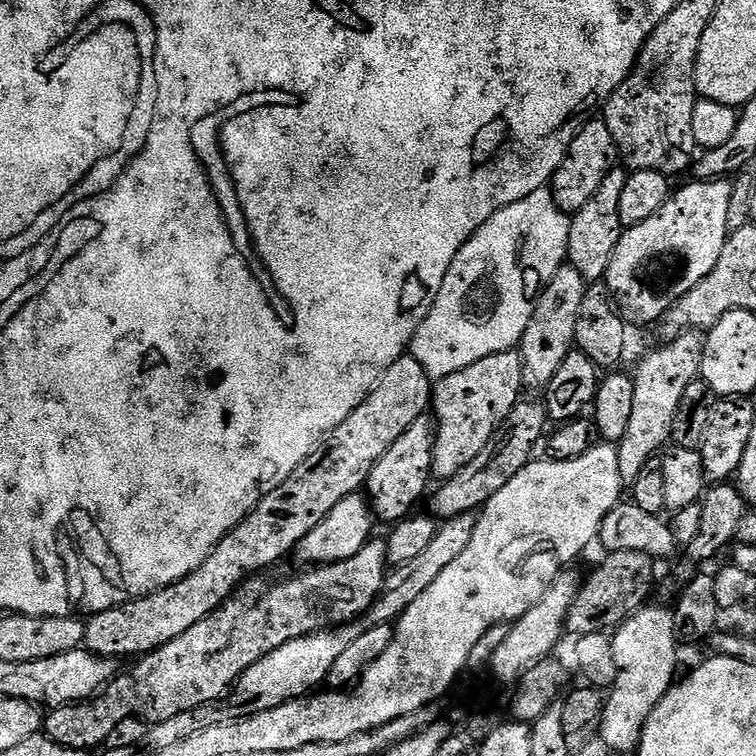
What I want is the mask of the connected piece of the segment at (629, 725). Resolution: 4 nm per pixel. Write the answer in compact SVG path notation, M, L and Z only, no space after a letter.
M645 606L639 612L632 613L611 637L613 658L617 666L617 678L613 681L604 702L604 711L600 713L598 729L599 743L612 749L613 753L635 753L640 747L640 735L649 714L658 706L658 702L672 689L676 676L676 647L678 641L675 634L673 613L667 608L651 608Z

